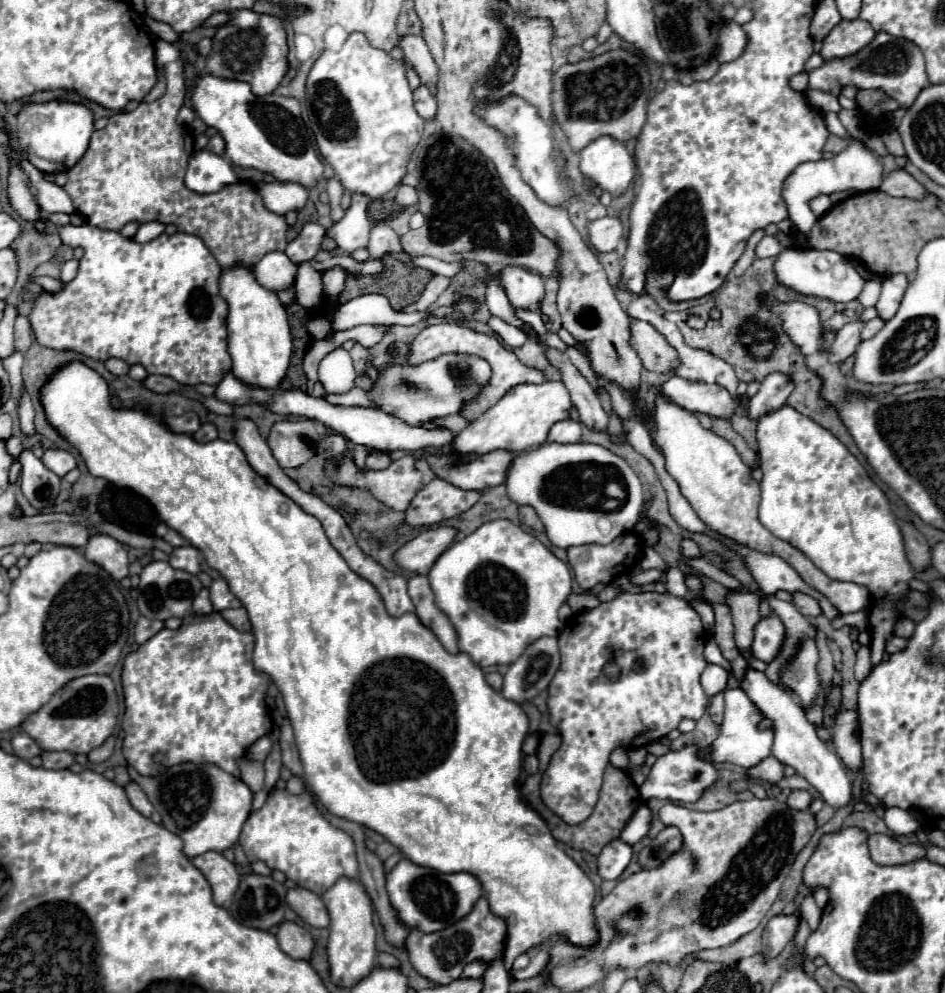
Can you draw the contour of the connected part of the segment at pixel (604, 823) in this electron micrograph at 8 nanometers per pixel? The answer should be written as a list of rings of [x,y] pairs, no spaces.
[[[557,733],[553,735],[541,735],[541,743],[539,743],[539,749],[537,749],[537,757],[539,757],[539,763],[541,763],[541,769],[535,777],[529,777],[527,783],[523,785],[523,797],[525,801],[529,803],[529,807],[533,807],[549,825],[553,837],[565,845],[571,845],[573,849],[579,849],[579,851],[589,851],[591,855],[599,855],[601,849],[619,837],[621,829],[625,827],[625,823],[631,819],[631,815],[635,813],[635,809],[641,805],[641,795],[639,795],[639,789],[631,783],[631,779],[625,775],[625,771],[621,769],[615,769],[613,765],[607,765],[605,769],[605,777],[603,777],[603,787],[601,787],[601,795],[599,795],[599,801],[595,805],[595,811],[591,813],[589,819],[585,819],[583,823],[579,825],[567,825],[565,821],[559,821],[541,801],[539,797],[539,775],[541,771],[545,769],[545,765],[549,763],[549,757],[559,749],[561,745],[561,737]]]

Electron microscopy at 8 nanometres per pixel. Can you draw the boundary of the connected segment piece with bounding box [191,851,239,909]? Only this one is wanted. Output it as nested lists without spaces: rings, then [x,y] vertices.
[[[207,851],[203,855],[197,855],[191,859],[191,863],[205,875],[213,889],[213,901],[219,907],[229,909],[233,901],[233,893],[239,885],[239,873],[231,861],[227,861],[217,851]]]

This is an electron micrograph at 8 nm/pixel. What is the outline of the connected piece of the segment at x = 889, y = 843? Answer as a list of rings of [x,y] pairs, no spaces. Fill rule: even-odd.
[[[881,833],[869,837],[871,859],[877,865],[901,865],[901,863],[917,861],[925,857],[925,847],[923,847],[923,855],[921,855],[921,847],[923,845],[919,843],[899,843],[893,837]]]

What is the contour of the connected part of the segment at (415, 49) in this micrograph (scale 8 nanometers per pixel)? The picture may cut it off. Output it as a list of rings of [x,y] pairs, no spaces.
[[[405,35],[405,37],[399,39],[399,47],[403,49],[407,63],[417,71],[421,83],[427,85],[431,91],[435,91],[439,69],[437,69],[435,61],[433,61],[431,51],[425,45],[425,41],[421,37],[417,37],[417,35]]]

